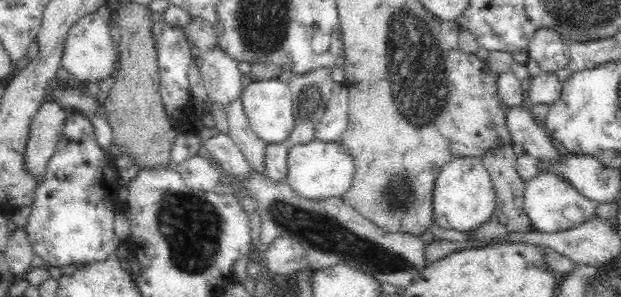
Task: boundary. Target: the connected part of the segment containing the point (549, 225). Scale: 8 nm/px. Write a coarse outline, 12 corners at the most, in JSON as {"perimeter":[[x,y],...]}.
{"perimeter":[[556,172],[524,182],[537,231],[580,226],[596,203]]}

